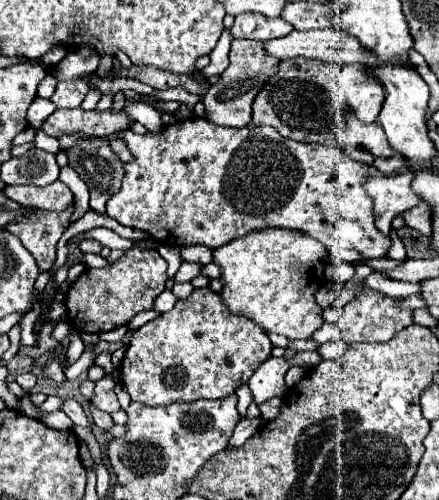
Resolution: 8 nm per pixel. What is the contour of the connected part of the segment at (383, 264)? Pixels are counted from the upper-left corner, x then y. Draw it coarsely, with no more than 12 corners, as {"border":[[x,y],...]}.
{"border":[[391,258],[365,260],[365,264],[379,272],[391,270],[401,264],[401,260]]}

